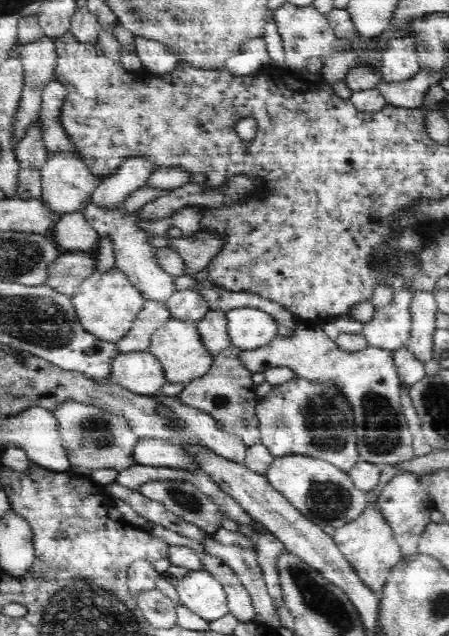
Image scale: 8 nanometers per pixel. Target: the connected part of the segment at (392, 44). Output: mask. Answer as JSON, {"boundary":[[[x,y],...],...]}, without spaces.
{"boundary":[[[413,24],[410,29],[413,29],[413,32],[411,32],[409,36],[390,38],[385,43],[386,51],[384,51],[384,55],[382,55],[382,67],[380,69],[382,82],[396,83],[396,81],[406,81],[408,79],[412,79],[412,77],[421,70],[418,63]]]}

